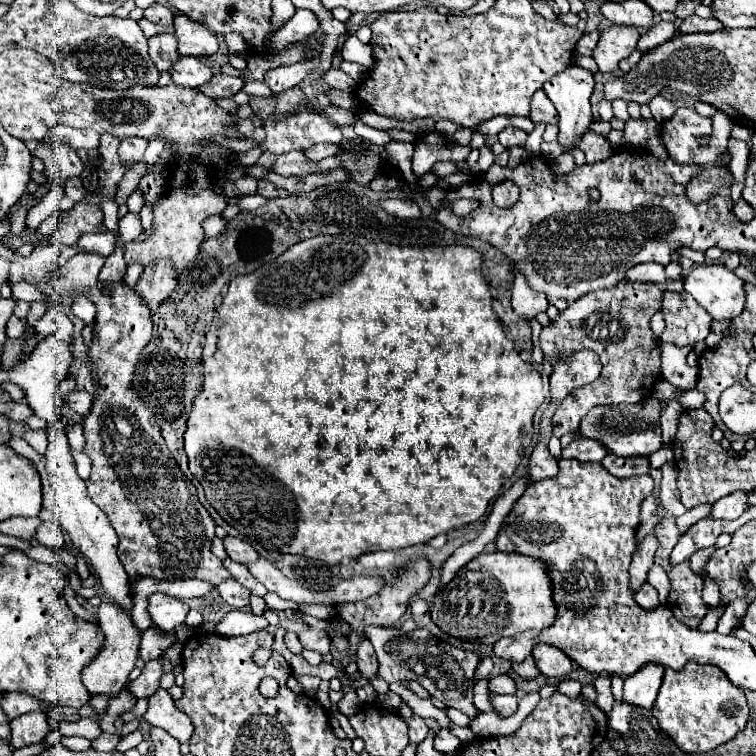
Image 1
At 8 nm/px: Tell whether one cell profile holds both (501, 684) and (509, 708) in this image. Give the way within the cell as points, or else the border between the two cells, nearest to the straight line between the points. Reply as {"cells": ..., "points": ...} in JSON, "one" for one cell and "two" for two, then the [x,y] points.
{"cells":"two","points":[[492,704],[492,696],[515,694]]}

